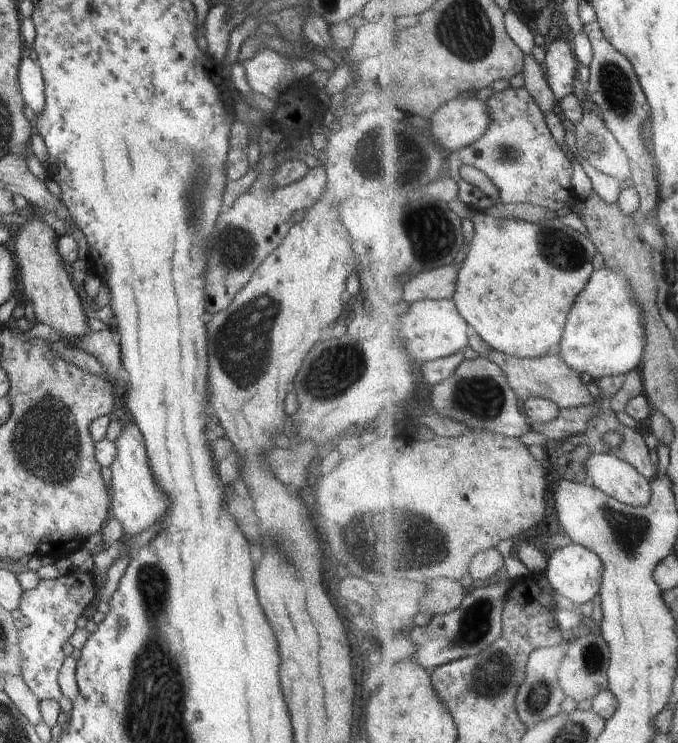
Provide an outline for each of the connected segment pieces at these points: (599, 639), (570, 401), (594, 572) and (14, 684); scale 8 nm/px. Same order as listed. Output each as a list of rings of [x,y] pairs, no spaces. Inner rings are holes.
[[[590,633],[570,641],[570,650],[566,655],[559,675],[565,691],[578,702],[594,700],[606,688],[610,688],[608,670],[613,658],[610,643],[603,633]]]
[[[492,348],[489,356],[502,367],[512,388],[522,402],[532,397],[544,397],[555,400],[561,407],[572,408],[596,404],[597,399],[590,392],[588,384],[584,384],[579,372],[568,366],[558,351],[545,357],[533,359],[514,356]]]
[[[572,542],[554,550],[549,560],[546,576],[559,594],[579,606],[586,602],[593,602],[594,598],[601,594],[605,572],[605,562],[597,552]]]
[[[18,676],[1,677],[4,681],[4,692],[16,705],[16,708],[30,721],[32,726],[43,721],[39,700],[32,694],[32,691],[25,685],[24,679]]]

